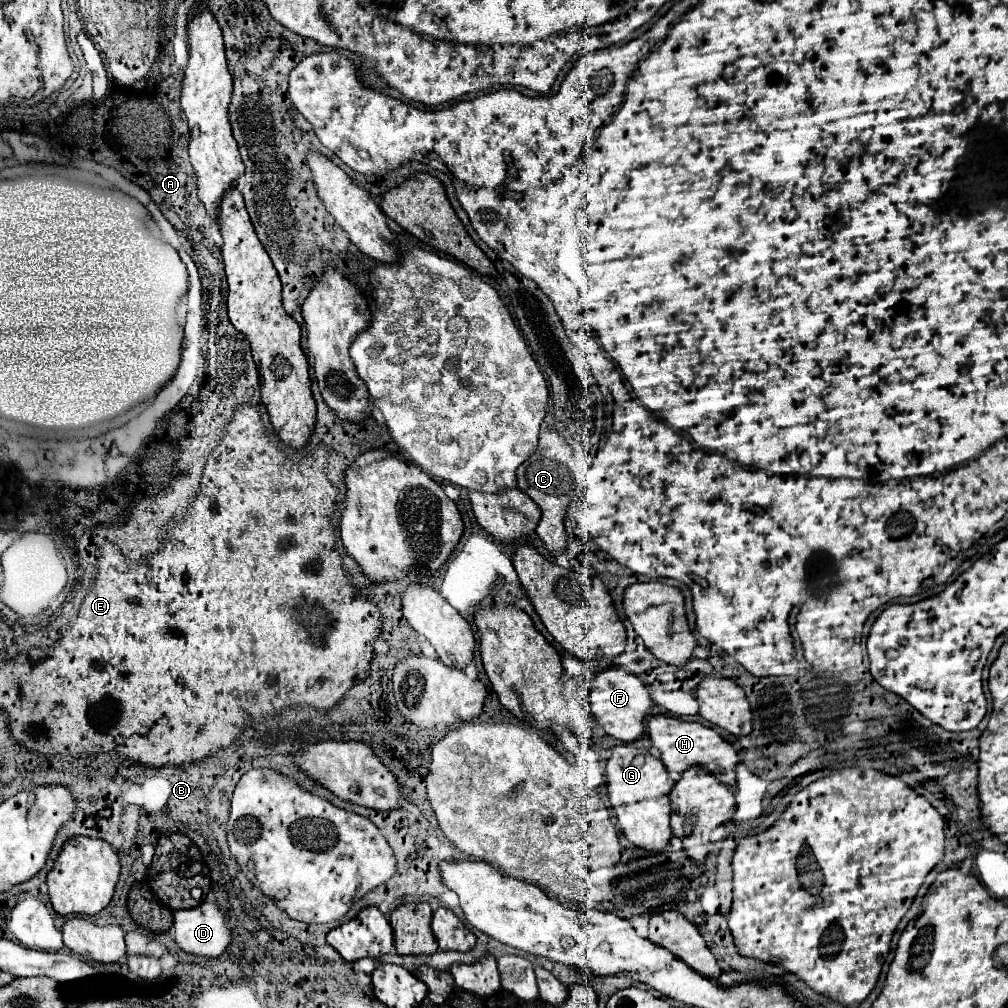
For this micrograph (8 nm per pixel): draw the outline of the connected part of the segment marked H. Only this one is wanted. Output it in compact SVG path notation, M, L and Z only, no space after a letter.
M650 716L648 718L648 736L652 746L656 746L662 754L662 762L670 772L682 774L690 766L700 766L706 772L714 774L722 784L734 786L736 784L736 766L738 766L738 752L726 742L718 732L712 728L698 724L698 722L682 722L680 718L672 716Z

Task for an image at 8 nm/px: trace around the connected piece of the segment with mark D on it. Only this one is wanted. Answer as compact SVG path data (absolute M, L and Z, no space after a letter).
M202 902L190 910L176 910L172 934L184 952L206 958L218 958L230 944L226 916L214 902Z

